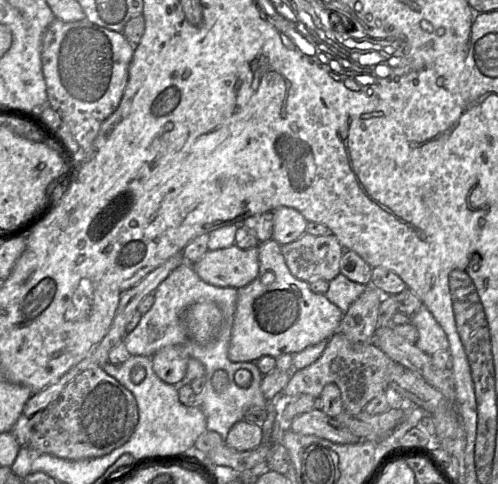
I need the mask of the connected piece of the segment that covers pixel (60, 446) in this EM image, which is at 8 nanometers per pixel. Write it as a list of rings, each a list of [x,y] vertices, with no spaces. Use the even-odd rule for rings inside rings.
[[[87,367],[85,370],[80,372],[72,381],[70,381],[59,396],[51,402],[46,409],[42,412],[41,416],[33,426],[31,431],[30,439],[28,442],[28,446],[31,448],[46,454],[50,454],[59,458],[67,459],[67,460],[83,460],[83,459],[91,459],[105,456],[111,453],[116,448],[121,447],[131,438],[134,433],[139,421],[139,412],[138,412],[138,404],[134,397],[134,395],[119,381],[117,381],[112,376],[108,375],[103,367]]]

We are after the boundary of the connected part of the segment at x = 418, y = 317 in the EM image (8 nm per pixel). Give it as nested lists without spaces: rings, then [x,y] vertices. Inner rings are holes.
[[[424,304],[410,318],[418,331],[416,346],[420,350],[430,356],[436,352],[449,350],[445,331]]]

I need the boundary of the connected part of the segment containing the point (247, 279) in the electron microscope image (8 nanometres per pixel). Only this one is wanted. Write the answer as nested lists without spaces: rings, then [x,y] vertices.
[[[233,244],[228,248],[208,250],[197,262],[191,264],[204,282],[213,286],[234,287],[239,290],[251,283],[259,274],[259,248],[241,249]]]

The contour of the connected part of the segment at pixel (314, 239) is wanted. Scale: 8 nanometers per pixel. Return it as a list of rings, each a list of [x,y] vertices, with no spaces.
[[[305,233],[299,239],[281,245],[281,251],[290,272],[298,279],[309,281],[321,278],[329,282],[340,274],[340,260],[344,248],[332,233],[323,236]]]

